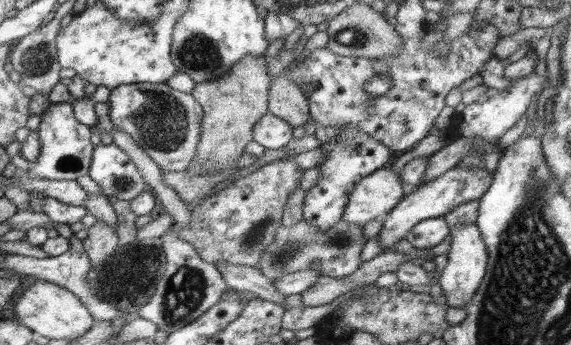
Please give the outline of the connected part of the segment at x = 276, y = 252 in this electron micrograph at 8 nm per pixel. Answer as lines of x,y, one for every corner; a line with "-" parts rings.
302,219
292,227
280,226
275,240
265,249
257,269
274,281
296,271
316,271
318,275
343,279
359,269
360,253
368,240
364,238
362,225
344,222
340,219
328,229
319,229

